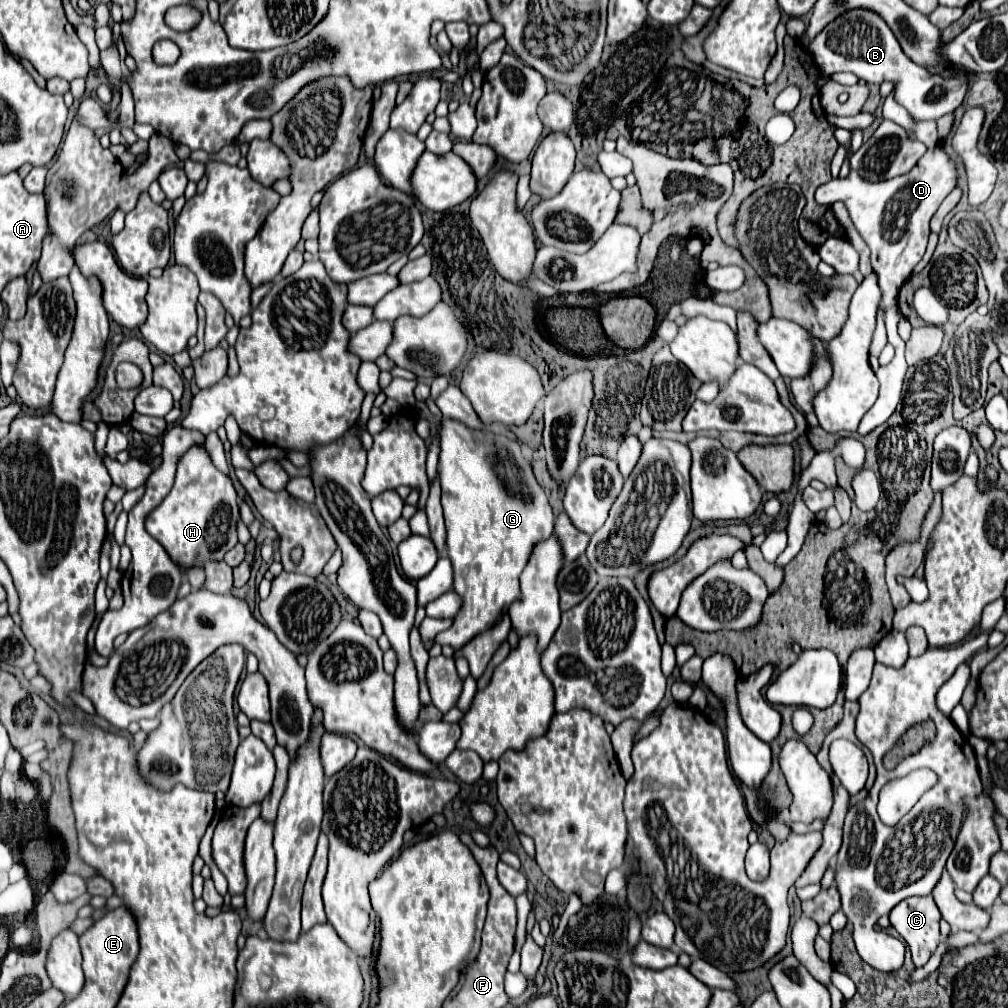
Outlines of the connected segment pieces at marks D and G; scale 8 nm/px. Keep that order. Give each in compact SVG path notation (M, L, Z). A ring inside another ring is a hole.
M934 146L918 160L918 164L908 174L882 182L870 182L864 180L856 170L850 170L846 178L830 180L826 186L820 186L816 190L818 204L826 204L826 200L842 200L846 204L856 230L872 252L872 262L878 262L874 270L882 288L880 308L896 304L898 290L910 278L914 266L924 256L934 212L956 186L956 162L940 146Z
M444 418L440 432L438 476L442 484L442 506L448 532L446 546L454 566L454 592L462 596L464 606L454 618L454 624L446 632L440 632L434 642L450 644L454 650L458 650L476 634L492 628L492 624L496 624L500 616L508 610L510 602L520 596L518 578L534 544L552 534L554 514L518 442L506 440L496 434L466 430L466 426L462 426L460 422L450 422L448 418Z

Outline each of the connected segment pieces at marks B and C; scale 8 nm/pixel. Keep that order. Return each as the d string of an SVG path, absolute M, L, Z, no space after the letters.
M852 8L834 18L810 42L810 52L814 54L818 68L826 76L836 72L854 72L860 80L868 84L882 84L886 80L892 82L894 100L902 104L916 120L936 120L948 112L954 112L962 104L966 94L964 76L944 78L910 62L910 58L906 58L906 54L902 52L890 26L882 22L882 16L866 8Z
M914 896L902 900L890 912L890 922L912 950L916 968L924 966L940 944L940 912L932 896Z

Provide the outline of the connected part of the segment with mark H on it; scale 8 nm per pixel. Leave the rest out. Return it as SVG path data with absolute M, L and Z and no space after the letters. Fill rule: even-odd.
M194 444L180 456L172 490L146 518L146 530L188 570L190 566L200 566L200 560L222 560L238 544L238 520L238 494L232 480L212 464L204 446Z

